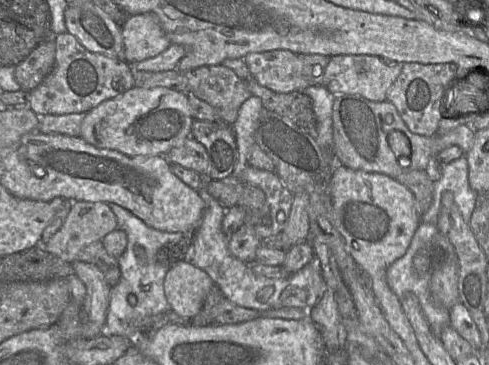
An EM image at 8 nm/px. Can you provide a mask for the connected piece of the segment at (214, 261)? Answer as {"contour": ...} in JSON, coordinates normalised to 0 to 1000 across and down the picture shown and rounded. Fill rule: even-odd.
{"contour":[[[419,504],[407,515],[405,532],[419,556],[411,605],[397,630],[397,655],[380,693],[366,690],[358,712],[378,712],[415,740],[456,811],[487,838],[524,847],[532,855],[571,844],[613,844],[632,858],[632,849],[658,819],[671,792],[652,710],[644,701],[630,723],[585,762],[548,762],[524,751],[513,723],[481,707],[468,690],[468,655],[458,644],[452,619],[462,575],[425,529]]]}

